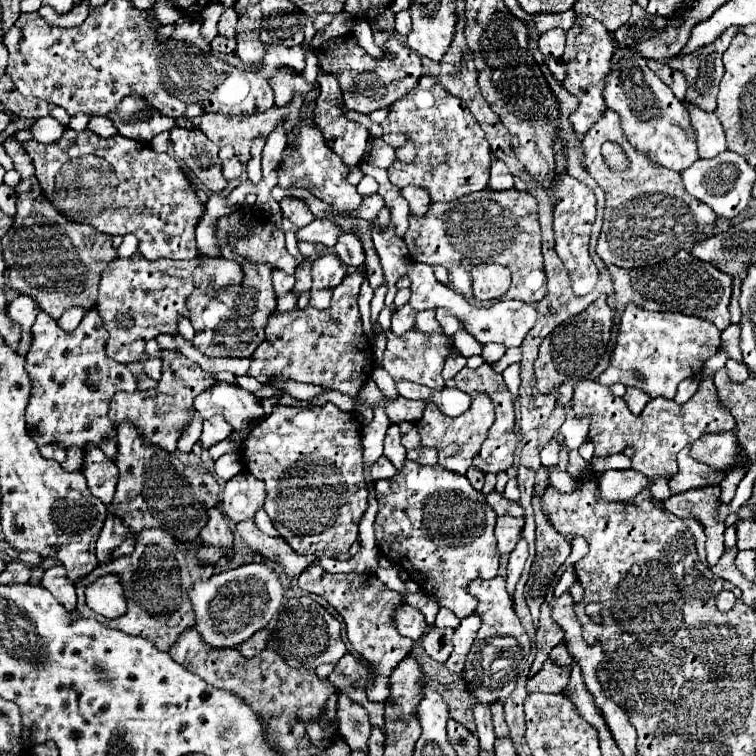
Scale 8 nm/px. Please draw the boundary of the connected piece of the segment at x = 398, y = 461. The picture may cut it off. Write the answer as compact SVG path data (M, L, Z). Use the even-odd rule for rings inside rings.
M391 424L387 434L385 434L385 456L395 464L395 468L403 468L403 460L405 460L405 448L401 444L401 432L399 432L399 424Z

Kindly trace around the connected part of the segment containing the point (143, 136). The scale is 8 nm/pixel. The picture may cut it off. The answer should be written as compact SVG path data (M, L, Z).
M127 96L127 100L123 100L123 104L115 108L115 112L111 112L109 120L113 120L121 136L141 142L149 142L153 136L177 128L175 118L161 116L141 96Z

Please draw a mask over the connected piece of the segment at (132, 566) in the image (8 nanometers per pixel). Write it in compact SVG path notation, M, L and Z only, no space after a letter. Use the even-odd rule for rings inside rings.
M147 530L137 536L137 548L129 556L121 556L115 560L115 564L99 564L95 572L91 572L85 580L81 580L77 586L77 610L81 612L81 618L93 618L101 622L107 628L121 630L131 636L143 636L151 640L159 650L169 650L171 644L177 640L177 636L195 624L195 610L189 600L189 590L195 582L207 580L213 574L213 566L199 566L201 560L197 560L191 552L181 552L175 548L175 538L169 532ZM115 574L119 576L123 584L123 592L127 598L127 612L119 618L103 618L95 614L85 604L85 588L93 584L99 576Z

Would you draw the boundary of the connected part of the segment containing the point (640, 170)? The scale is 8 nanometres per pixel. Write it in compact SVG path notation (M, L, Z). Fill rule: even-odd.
M607 108L599 122L583 136L583 148L585 166L589 174L599 182L607 198L603 230L597 242L597 254L605 264L615 264L621 268L641 268L647 264L663 262L675 256L679 250L691 252L695 244L713 236L717 214L707 204L695 200L685 192L681 176L677 172L659 166L647 154L635 150L629 144L621 128L619 114ZM607 140L623 146L625 154L631 160L627 172L615 174L607 170L601 156L601 144Z

